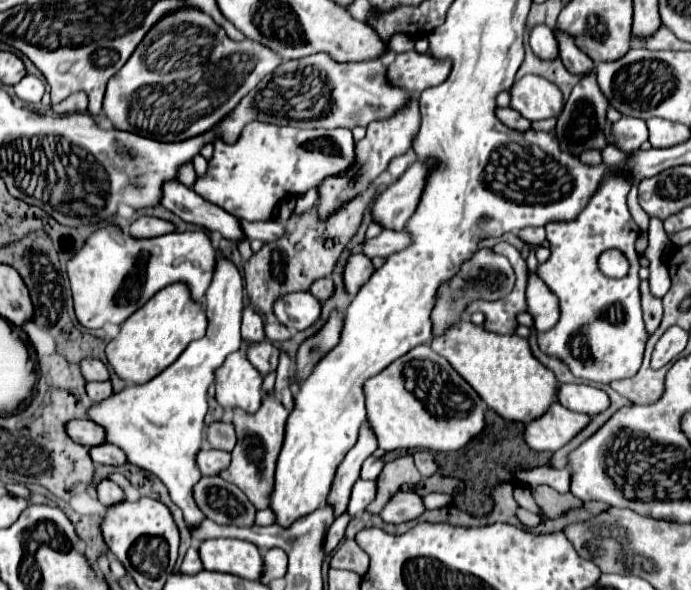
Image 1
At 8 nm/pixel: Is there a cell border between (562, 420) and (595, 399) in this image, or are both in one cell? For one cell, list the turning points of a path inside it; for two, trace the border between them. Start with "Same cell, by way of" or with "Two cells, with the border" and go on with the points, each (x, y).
Two cells, with the border (556, 401), (559, 402), (560, 405), (563, 405), (565, 408), (568, 408), (569, 410), (574, 410), (575, 412), (588, 414), (590, 417)

